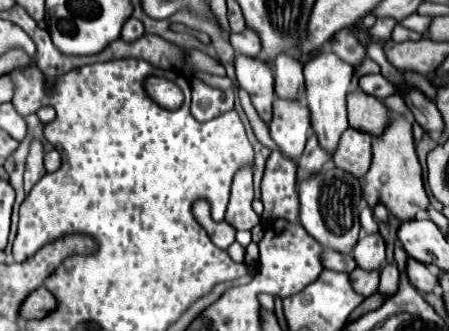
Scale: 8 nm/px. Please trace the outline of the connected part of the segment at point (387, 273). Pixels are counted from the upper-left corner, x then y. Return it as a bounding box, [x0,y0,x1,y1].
[379,267,399,299]

